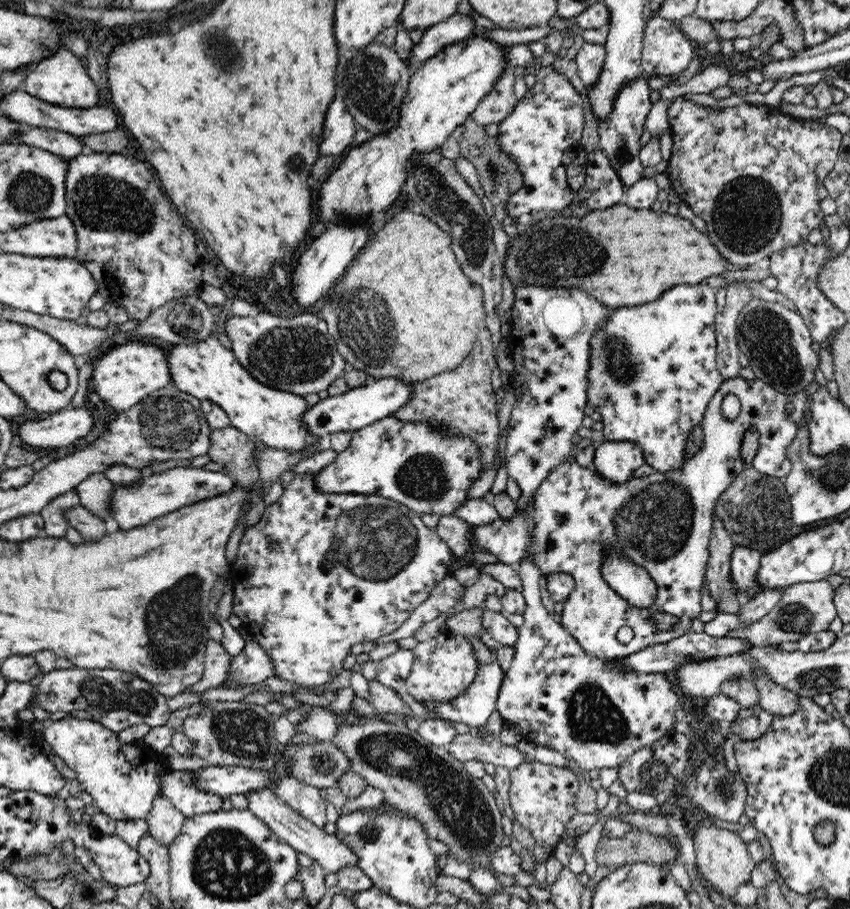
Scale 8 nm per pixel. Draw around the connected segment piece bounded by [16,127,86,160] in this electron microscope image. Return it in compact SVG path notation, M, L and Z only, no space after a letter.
M29 127L18 132L16 141L47 150L67 160L86 151L79 137L59 130Z

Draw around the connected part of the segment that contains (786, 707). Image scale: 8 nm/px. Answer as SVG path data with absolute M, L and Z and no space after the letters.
M756 672L755 686L758 688L760 711L773 716L792 716L800 710L799 696L775 684L765 672Z

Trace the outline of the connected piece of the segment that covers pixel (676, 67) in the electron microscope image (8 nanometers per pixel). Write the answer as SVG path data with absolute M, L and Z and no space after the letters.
M652 16L644 31L643 75L664 79L678 77L692 62L693 47L690 41L675 21Z

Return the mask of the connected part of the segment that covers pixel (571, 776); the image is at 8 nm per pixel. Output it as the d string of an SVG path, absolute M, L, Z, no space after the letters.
M536 760L520 764L509 772L511 781L509 801L514 817L522 827L530 830L536 843L548 844L556 848L566 836L566 824L576 814L574 803L580 786L576 774L564 770L563 767L541 764Z

